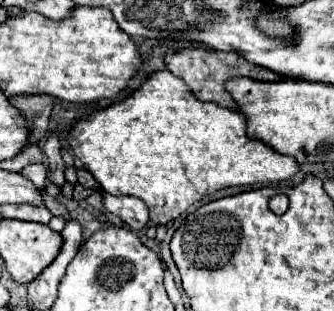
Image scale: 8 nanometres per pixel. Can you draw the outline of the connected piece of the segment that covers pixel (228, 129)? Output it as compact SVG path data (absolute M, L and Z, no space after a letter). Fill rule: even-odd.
M169 70L149 74L147 84L141 84L129 98L81 118L65 138L73 154L85 164L107 194L129 194L141 198L155 224L175 220L191 204L221 188L255 182L283 182L293 178L299 170L299 164L291 156L281 156L263 142L249 138L243 114L213 102L199 102L191 90L187 90L187 84Z

